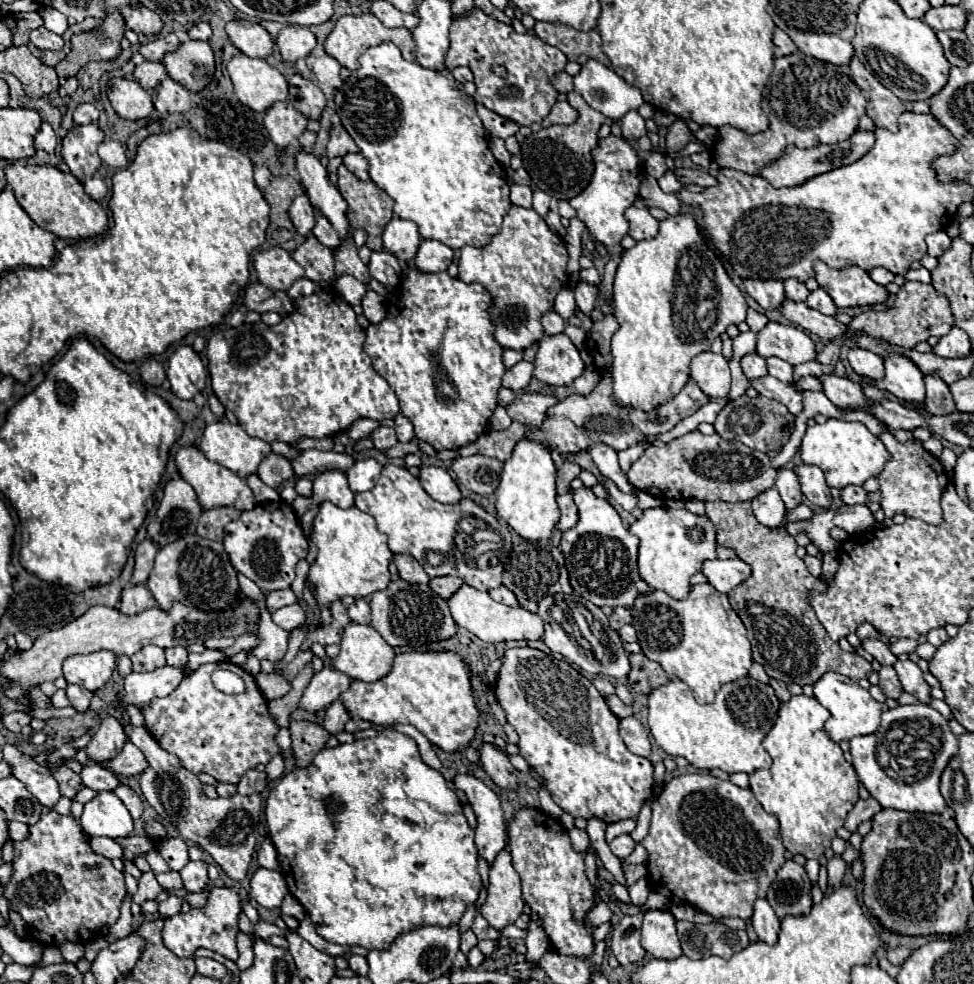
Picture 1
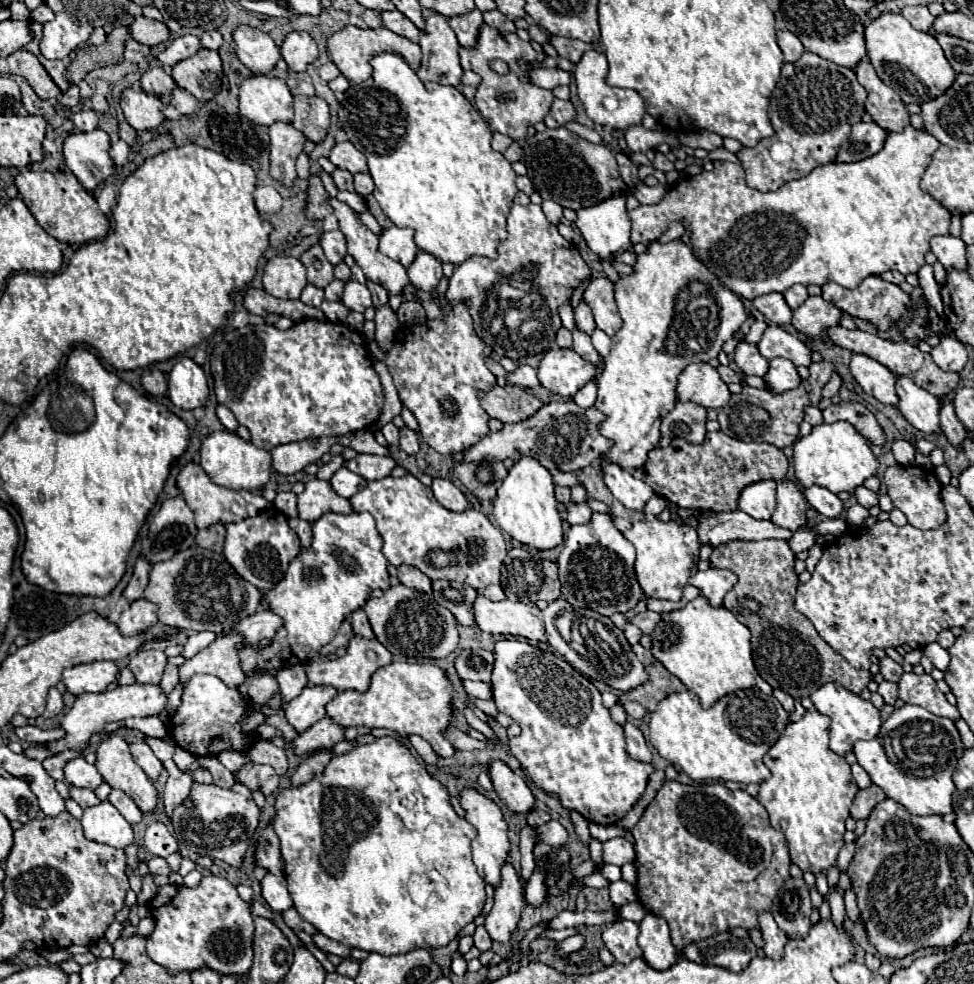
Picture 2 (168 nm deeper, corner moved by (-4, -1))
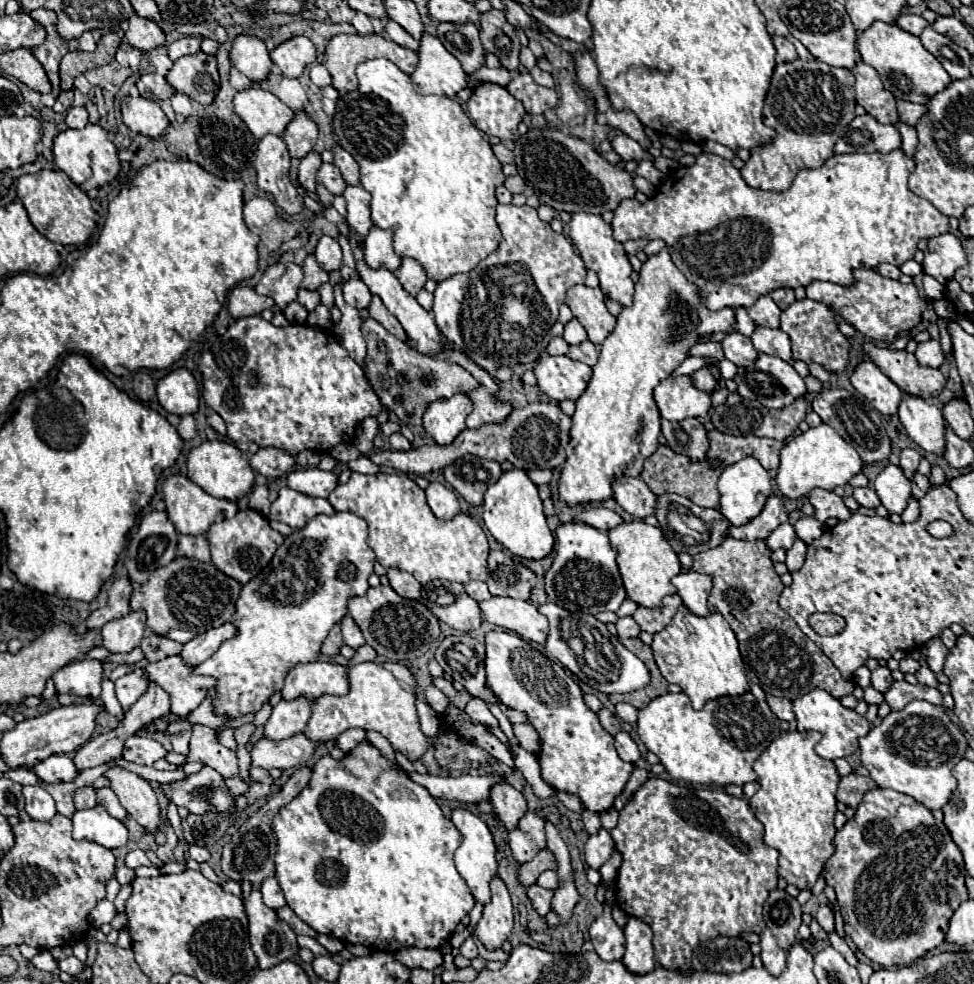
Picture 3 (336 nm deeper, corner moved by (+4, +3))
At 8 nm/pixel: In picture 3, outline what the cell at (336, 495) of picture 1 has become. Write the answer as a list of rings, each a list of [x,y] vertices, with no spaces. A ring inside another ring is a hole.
[[[282,487],[278,499],[270,507],[270,519],[282,521],[292,529],[302,529],[312,517],[316,515],[334,515],[336,509],[330,505],[328,499],[312,497],[290,487]]]

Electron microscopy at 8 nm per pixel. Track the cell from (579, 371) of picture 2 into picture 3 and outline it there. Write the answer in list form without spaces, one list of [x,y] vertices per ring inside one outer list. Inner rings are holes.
[[[544,355],[536,361],[534,375],[540,391],[550,399],[564,401],[578,399],[584,393],[592,377],[592,369],[566,355]]]

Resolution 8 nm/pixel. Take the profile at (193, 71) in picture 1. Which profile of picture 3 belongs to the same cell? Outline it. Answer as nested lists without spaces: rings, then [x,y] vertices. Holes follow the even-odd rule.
[[[202,51],[194,55],[184,55],[174,61],[172,69],[166,75],[166,81],[180,93],[186,93],[202,105],[210,105],[214,93],[218,91],[218,71],[216,57]]]

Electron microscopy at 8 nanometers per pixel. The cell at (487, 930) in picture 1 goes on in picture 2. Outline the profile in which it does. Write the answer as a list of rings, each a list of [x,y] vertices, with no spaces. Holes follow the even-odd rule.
[[[476,927],[476,933],[474,933],[474,947],[476,947],[480,953],[492,949],[492,939],[490,939],[490,935],[486,933],[484,927]]]

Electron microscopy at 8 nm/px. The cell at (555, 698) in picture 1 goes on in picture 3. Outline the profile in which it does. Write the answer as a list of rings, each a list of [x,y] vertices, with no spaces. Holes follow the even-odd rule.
[[[490,629],[486,633],[486,651],[486,687],[502,705],[526,713],[528,723],[540,737],[536,757],[542,781],[554,791],[566,791],[580,797],[584,809],[592,813],[612,809],[614,799],[626,787],[636,765],[618,757],[614,737],[602,729],[598,713],[586,705],[580,685],[560,663],[550,661],[514,633]]]

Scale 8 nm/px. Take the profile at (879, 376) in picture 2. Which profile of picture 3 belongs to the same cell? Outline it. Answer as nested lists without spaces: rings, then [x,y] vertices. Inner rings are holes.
[[[864,359],[854,367],[850,383],[880,413],[894,415],[898,411],[904,393],[870,359]]]

